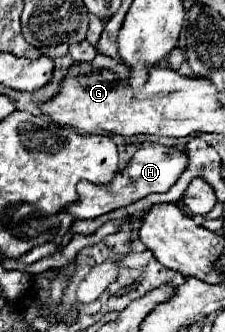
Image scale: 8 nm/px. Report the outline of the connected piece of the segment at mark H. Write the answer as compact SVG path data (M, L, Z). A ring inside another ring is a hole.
M150 143L134 153L130 165L124 171L120 171L118 177L114 177L110 185L94 185L88 181L80 181L78 183L78 195L80 195L78 205L72 205L68 213L78 219L96 219L118 207L126 207L150 193L166 193L178 181L178 177L186 171L186 167L188 167L188 155L184 149Z

